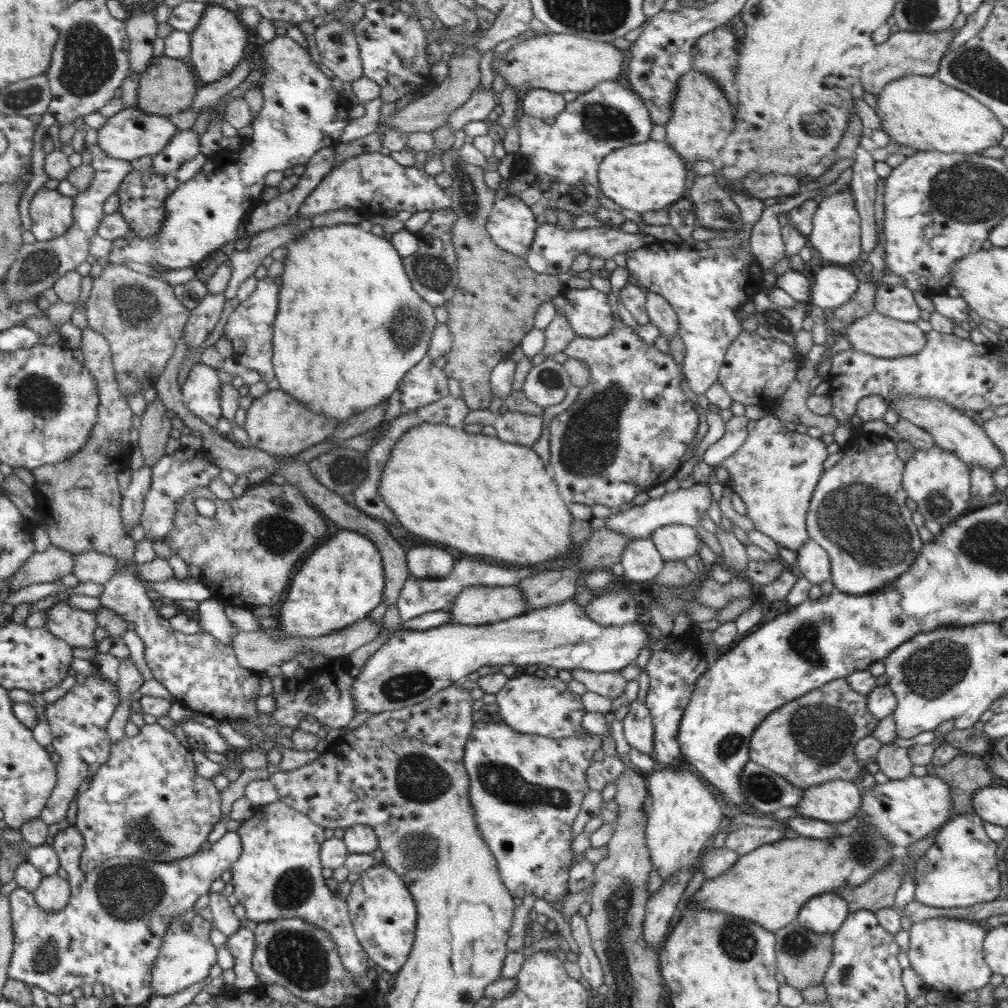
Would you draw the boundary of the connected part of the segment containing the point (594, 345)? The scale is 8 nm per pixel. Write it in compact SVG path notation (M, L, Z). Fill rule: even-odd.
M614 293L606 295L614 313L614 328L610 334L602 338L575 336L564 350L570 358L588 365L590 380L580 389L574 403L550 421L548 469L557 483L558 493L566 502L579 502L590 507L602 504L611 509L631 502L640 493L664 486L666 481L675 477L696 436L700 416L682 390L682 367L670 354L658 350L655 345L644 344L634 334L634 329L622 322Z

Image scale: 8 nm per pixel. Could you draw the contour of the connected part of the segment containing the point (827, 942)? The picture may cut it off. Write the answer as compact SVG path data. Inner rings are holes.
M797 919L790 922L790 925L775 931L774 934L777 971L786 977L786 983L798 991L822 984L832 963L833 941L831 936L810 931L801 926Z

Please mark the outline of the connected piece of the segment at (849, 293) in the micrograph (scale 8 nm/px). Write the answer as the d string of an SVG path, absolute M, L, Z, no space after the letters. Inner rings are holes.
M823 265L810 288L810 304L820 308L836 308L848 302L858 288L855 274L839 265Z

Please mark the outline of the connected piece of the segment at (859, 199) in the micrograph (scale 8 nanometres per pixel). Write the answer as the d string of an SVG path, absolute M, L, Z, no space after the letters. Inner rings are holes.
M862 145L856 147L853 156L851 193L859 214L861 226L861 248L864 258L877 246L876 221L874 220L874 199L876 182L875 161L870 151Z

